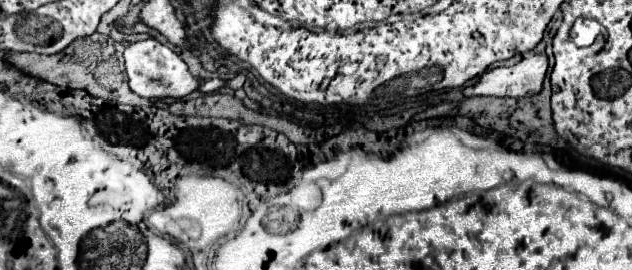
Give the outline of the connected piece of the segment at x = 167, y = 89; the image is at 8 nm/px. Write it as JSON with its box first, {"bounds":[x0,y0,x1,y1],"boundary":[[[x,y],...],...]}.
{"bounds":[124,38,244,100],"boundary":[[[154,38],[140,40],[140,42],[126,46],[124,60],[126,60],[126,74],[130,78],[130,88],[132,88],[132,92],[136,92],[142,98],[176,98],[176,100],[180,100],[198,88],[200,88],[200,92],[216,92],[222,86],[238,90],[238,88],[242,88],[242,82],[244,82],[244,76],[238,76],[234,80],[210,78],[204,84],[198,84],[198,80],[194,76],[190,76],[184,60],[178,54],[174,54],[168,46],[160,44]]]}

